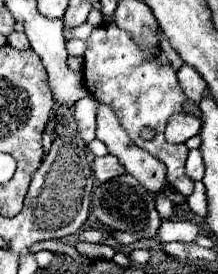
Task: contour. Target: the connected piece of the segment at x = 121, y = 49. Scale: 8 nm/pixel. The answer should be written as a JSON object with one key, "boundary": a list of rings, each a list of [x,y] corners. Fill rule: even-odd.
{"boundary":[[[112,22],[112,24],[104,24],[100,28],[94,28],[94,32],[88,36],[84,60],[86,60],[84,62],[84,80],[86,80],[88,92],[96,100],[108,104],[114,110],[122,128],[128,132],[130,140],[136,146],[144,148],[146,152],[150,152],[152,156],[156,156],[160,162],[166,164],[168,184],[176,192],[190,196],[194,192],[194,182],[186,176],[186,170],[184,170],[188,148],[186,148],[186,144],[168,144],[164,140],[164,128],[166,128],[168,118],[176,112],[186,112],[184,104],[188,102],[166,54],[160,52],[160,56],[144,56],[144,52],[132,42],[128,32],[120,30]],[[146,126],[156,128],[154,140],[140,138],[140,130]]]}

